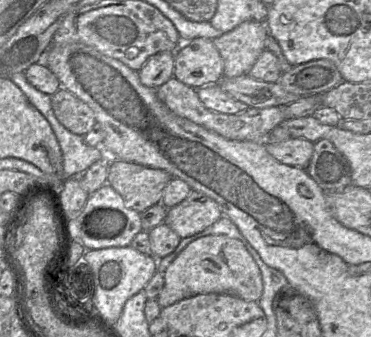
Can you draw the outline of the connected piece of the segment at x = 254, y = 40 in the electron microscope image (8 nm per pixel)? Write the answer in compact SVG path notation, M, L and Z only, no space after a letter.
M249 19L234 29L221 34L212 41L223 60L223 77L236 77L248 74L260 54L266 49L265 40L269 35L264 22Z

